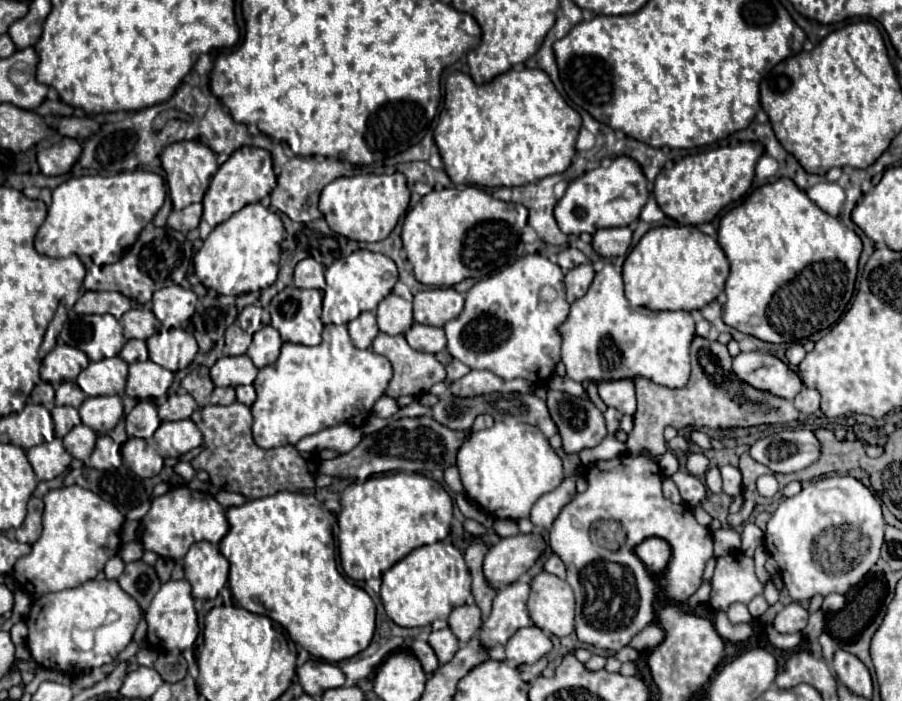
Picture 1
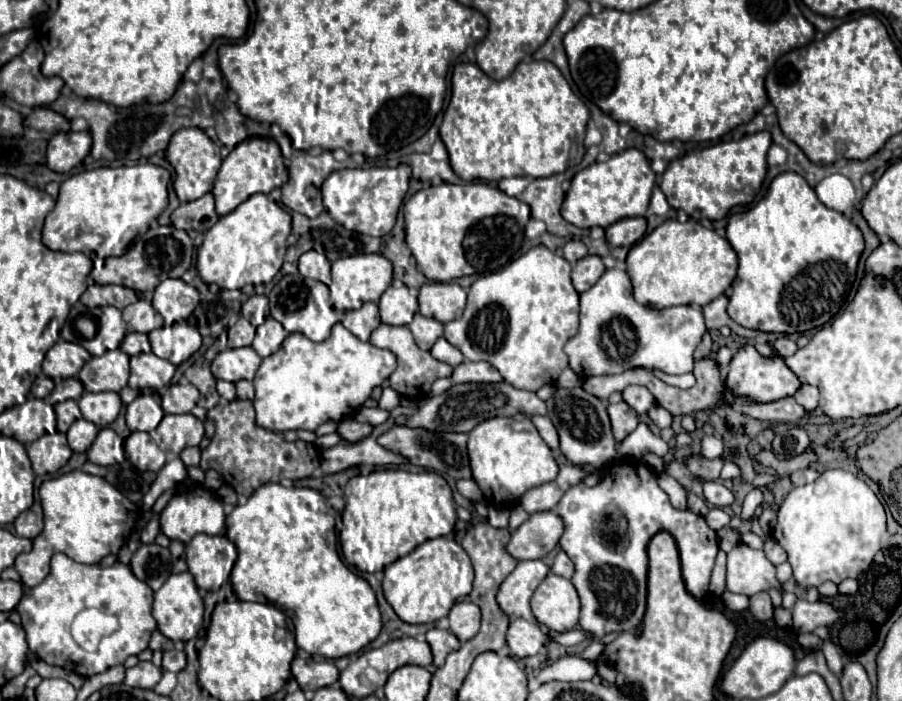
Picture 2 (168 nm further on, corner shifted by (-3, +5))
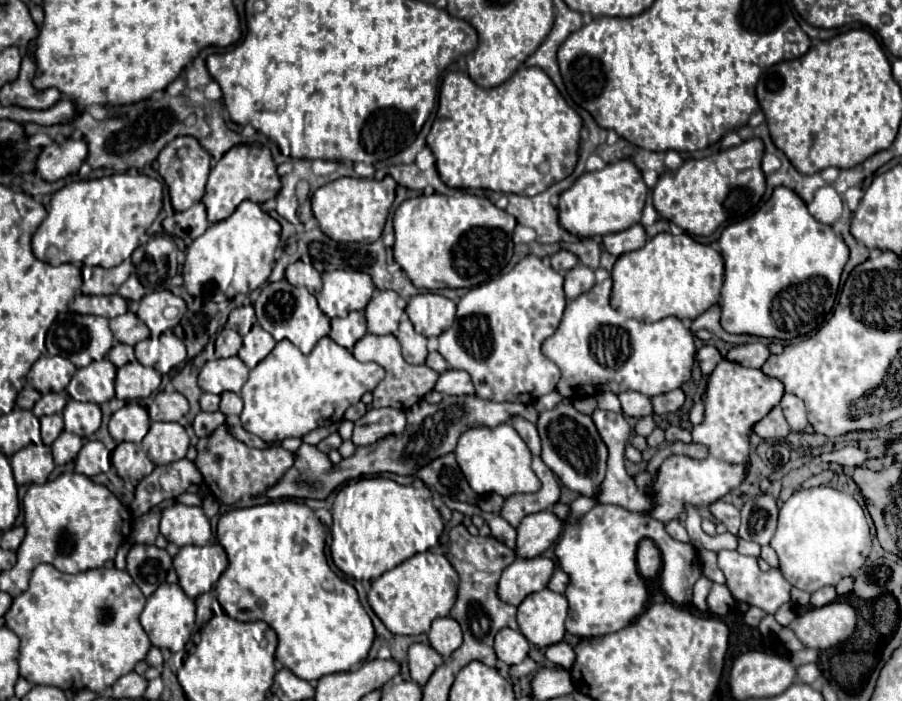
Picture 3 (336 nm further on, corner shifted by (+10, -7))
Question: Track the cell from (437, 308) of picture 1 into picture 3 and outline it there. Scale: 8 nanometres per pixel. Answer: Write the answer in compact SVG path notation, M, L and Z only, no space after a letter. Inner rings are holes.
M422 293L408 301L406 315L412 321L414 329L426 337L438 337L444 333L456 315L454 301L436 295L436 293Z

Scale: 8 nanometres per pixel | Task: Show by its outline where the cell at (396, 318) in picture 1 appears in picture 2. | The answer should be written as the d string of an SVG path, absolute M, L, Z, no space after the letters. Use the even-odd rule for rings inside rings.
M391 285L379 299L379 315L387 325L407 325L417 309L417 295L405 285Z

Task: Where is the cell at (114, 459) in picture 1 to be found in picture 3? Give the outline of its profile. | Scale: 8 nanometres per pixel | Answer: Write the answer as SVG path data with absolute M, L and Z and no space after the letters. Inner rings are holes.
M86 441L76 457L76 471L92 477L110 470L111 452L100 441Z

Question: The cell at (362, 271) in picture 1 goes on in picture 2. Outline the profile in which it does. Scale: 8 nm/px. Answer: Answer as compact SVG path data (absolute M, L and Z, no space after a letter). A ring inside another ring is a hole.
M351 255L351 257L341 257L331 265L331 303L335 305L337 311L349 311L349 309L359 309L361 303L373 301L377 303L383 291L391 285L393 279L393 265L389 259L381 255Z

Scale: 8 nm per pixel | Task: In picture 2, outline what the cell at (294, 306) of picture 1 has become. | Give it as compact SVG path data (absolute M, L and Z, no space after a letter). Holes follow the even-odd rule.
M285 275L269 293L271 317L275 317L289 333L303 333L311 341L325 341L331 327L339 321L337 311L329 301L329 287L321 281L307 279L301 275Z

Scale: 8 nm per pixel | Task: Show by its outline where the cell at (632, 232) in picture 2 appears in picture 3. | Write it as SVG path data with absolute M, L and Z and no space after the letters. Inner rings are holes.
M632 225L630 229L624 229L618 233L608 233L604 235L604 241L602 241L604 249L616 257L628 251L636 251L644 243L646 243L646 233L642 225Z

